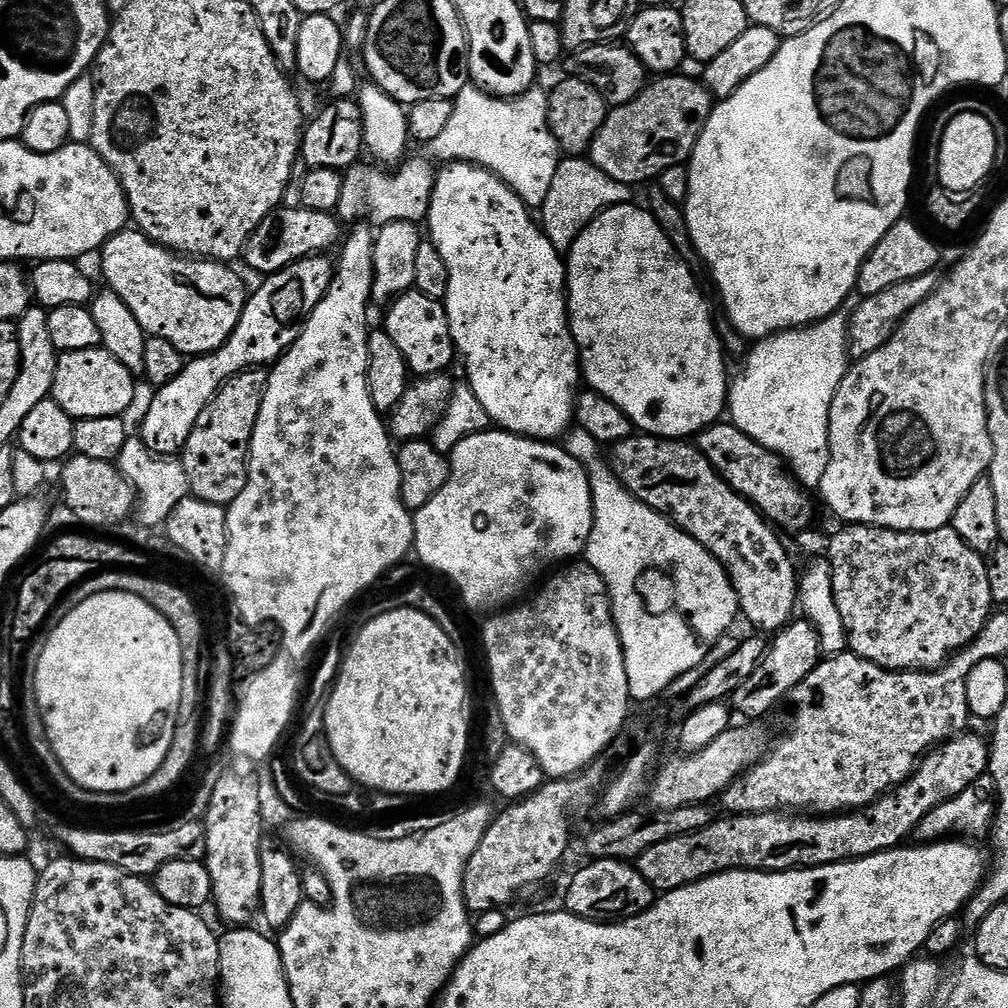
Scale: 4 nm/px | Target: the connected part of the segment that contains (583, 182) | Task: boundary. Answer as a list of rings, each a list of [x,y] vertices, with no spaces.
[[[588,158],[561,159],[558,170],[554,170],[554,182],[550,182],[550,194],[538,210],[538,220],[544,233],[550,238],[554,250],[566,254],[578,234],[595,216],[619,204],[629,203],[633,199],[633,189],[629,185],[610,178]]]

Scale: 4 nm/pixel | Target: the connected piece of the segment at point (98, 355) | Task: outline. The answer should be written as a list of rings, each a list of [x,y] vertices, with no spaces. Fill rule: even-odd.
[[[104,347],[74,350],[63,353],[56,361],[51,399],[62,406],[62,410],[66,410],[73,421],[123,417],[136,396],[136,384],[132,380],[135,380],[134,374],[126,370],[126,366],[122,366],[122,362],[118,362],[118,358],[110,355]]]

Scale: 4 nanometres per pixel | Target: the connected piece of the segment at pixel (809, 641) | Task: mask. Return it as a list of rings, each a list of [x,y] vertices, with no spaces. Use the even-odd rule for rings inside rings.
[[[805,618],[793,619],[792,623],[786,625],[781,632],[775,633],[774,643],[762,658],[758,670],[754,670],[754,674],[750,674],[750,678],[746,678],[746,682],[742,682],[742,686],[738,686],[738,690],[732,692],[730,697],[731,707],[739,715],[741,712],[742,715],[748,716],[744,718],[760,718],[756,716],[766,715],[779,700],[783,701],[788,693],[794,690],[794,686],[798,686],[816,669],[816,665],[820,663],[821,659],[818,630]]]

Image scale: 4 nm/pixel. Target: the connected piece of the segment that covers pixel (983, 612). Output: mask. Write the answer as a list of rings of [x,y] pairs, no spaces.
[[[849,524],[841,527],[841,532],[828,544],[826,557],[832,564],[834,602],[837,603],[838,613],[841,614],[842,626],[845,627],[847,647],[858,658],[866,662],[874,662],[892,672],[901,670],[931,670],[940,668],[948,663],[950,657],[959,652],[986,626],[989,616],[993,615],[994,605],[990,594],[990,581],[986,578],[986,560],[981,553],[975,552],[950,526],[930,530],[929,532],[893,532],[886,528],[874,528],[870,524]]]

